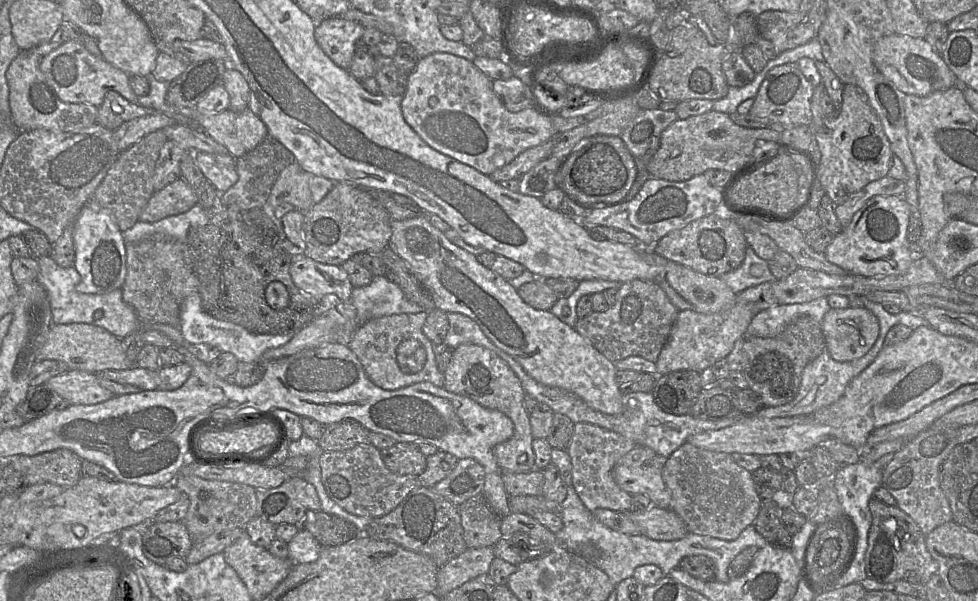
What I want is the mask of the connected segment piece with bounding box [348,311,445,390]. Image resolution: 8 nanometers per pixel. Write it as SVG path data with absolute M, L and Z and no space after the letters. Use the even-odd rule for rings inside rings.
M426 311L418 313L395 314L372 318L362 323L354 333L348 347L362 364L369 379L385 390L397 390L418 382L431 382L437 387L444 386L444 373L439 371L432 342L423 334L422 327L427 318ZM406 339L416 339L426 350L426 363L415 374L403 373L397 363L396 349Z

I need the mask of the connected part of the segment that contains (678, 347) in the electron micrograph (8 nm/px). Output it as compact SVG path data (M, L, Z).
M774 282L752 286L737 294L728 308L714 314L702 314L692 310L679 311L670 336L656 362L657 376L682 370L702 372L717 361L725 359L735 342L745 336L753 317L777 304L773 286Z

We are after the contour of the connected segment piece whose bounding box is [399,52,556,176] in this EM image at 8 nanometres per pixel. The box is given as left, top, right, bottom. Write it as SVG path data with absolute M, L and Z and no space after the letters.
M436 52L419 58L413 71L409 73L407 89L399 98L399 103L404 120L425 143L488 176L510 163L523 151L538 146L556 135L550 115L545 115L534 107L510 112L493 91L490 78L472 62L449 53Z

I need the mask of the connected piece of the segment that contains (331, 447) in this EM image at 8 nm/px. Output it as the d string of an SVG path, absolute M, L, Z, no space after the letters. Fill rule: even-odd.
M355 420L328 425L318 440L322 451L345 451L359 444L369 444L370 431Z

